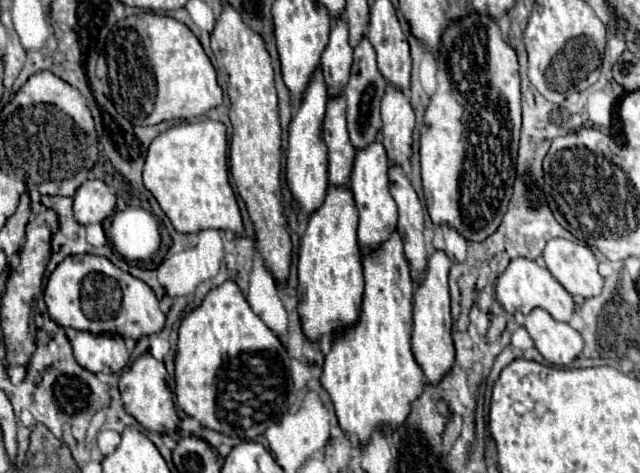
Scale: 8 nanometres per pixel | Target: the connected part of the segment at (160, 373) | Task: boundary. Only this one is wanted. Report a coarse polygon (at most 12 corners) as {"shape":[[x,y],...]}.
{"shape":[[140,355],[120,377],[124,409],[148,431],[180,423],[166,367]]}

